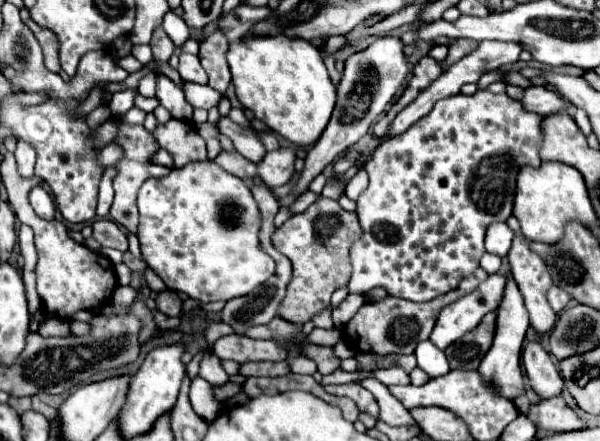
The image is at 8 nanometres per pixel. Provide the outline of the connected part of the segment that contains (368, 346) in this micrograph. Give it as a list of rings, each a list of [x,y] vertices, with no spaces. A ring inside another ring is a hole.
[[[478,267],[474,273],[470,273],[468,277],[464,277],[460,281],[458,289],[454,289],[442,297],[436,297],[432,301],[426,301],[426,303],[402,301],[396,297],[386,297],[382,301],[366,301],[358,309],[358,313],[344,325],[344,329],[342,329],[344,341],[358,351],[370,351],[370,353],[378,353],[378,355],[410,355],[410,353],[414,353],[418,341],[426,341],[430,337],[434,323],[438,319],[438,313],[452,301],[474,291],[486,277],[488,277],[486,271]]]

